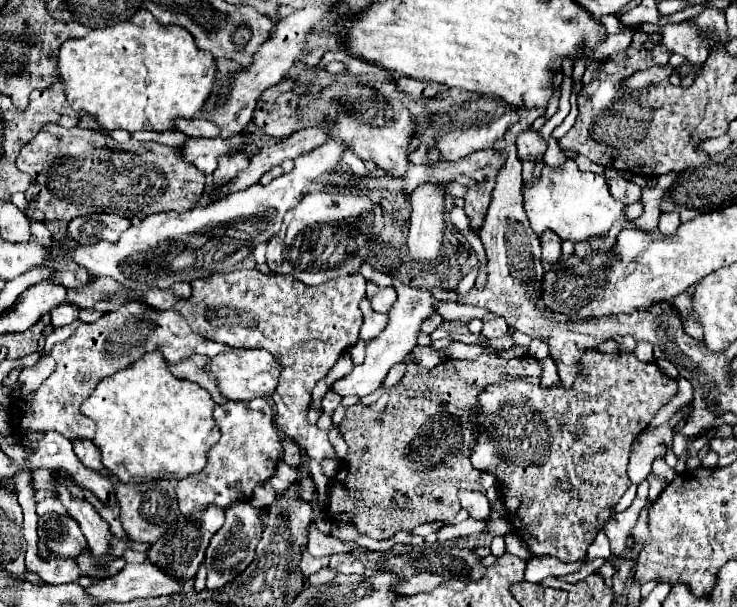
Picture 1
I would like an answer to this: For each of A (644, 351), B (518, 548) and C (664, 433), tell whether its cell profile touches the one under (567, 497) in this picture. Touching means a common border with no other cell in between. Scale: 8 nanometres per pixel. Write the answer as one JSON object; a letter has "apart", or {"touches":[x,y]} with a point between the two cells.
{"A":{"touches":[641,360]},"B":{"touches":[523,543]},"C":{"touches":[630,454]}}

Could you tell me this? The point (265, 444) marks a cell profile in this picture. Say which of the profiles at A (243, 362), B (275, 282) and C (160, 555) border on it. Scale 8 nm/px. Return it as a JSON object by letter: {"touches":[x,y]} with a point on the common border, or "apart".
{"A":{"touches":[249,399]},"B":{"touches":[273,416]},"C":{"touches":[203,509]}}

